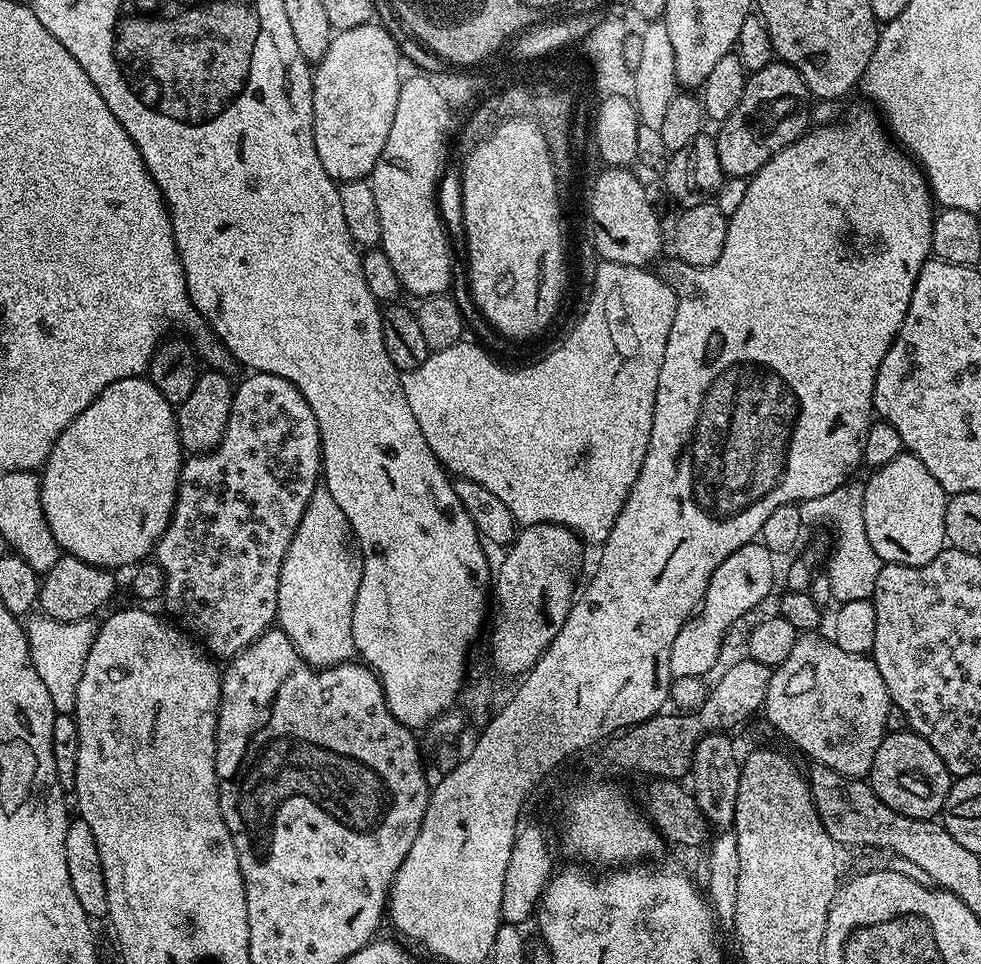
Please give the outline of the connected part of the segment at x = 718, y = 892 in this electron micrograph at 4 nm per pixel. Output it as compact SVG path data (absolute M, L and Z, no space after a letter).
M717 732L705 735L695 748L692 758L690 788L709 823L716 829L724 828L713 835L709 843L706 870L708 888L706 898L709 907L716 917L717 927L725 932L732 931L734 922L734 905L738 892L738 844L736 831L733 828L734 810L737 806L738 782L740 781L740 760L734 750L733 742L727 733Z

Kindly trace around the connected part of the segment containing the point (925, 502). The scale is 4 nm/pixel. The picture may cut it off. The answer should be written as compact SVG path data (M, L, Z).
M905 450L898 458L875 469L864 484L866 538L884 564L926 566L946 547L946 506L948 493L938 486L934 474Z

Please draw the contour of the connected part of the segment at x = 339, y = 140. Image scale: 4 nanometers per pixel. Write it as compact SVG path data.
M379 23L363 24L337 31L332 37L326 54L315 65L312 73L312 129L314 130L314 146L318 150L318 158L322 158L322 170L330 174L330 178L337 182L346 180L362 180L371 177L374 166L382 154L382 146L386 146L386 134L390 134L390 126L394 122L394 110L398 110L398 94L402 83L400 76L400 62L402 55L396 47L394 38L387 32L386 28Z

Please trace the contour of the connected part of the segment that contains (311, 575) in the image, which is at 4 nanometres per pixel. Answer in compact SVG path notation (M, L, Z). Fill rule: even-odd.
M317 487L282 562L276 611L276 624L313 668L332 668L356 656L354 598L358 598L362 564L354 552L352 557L348 540L350 544L346 514L338 510L338 502L330 498L327 488Z

